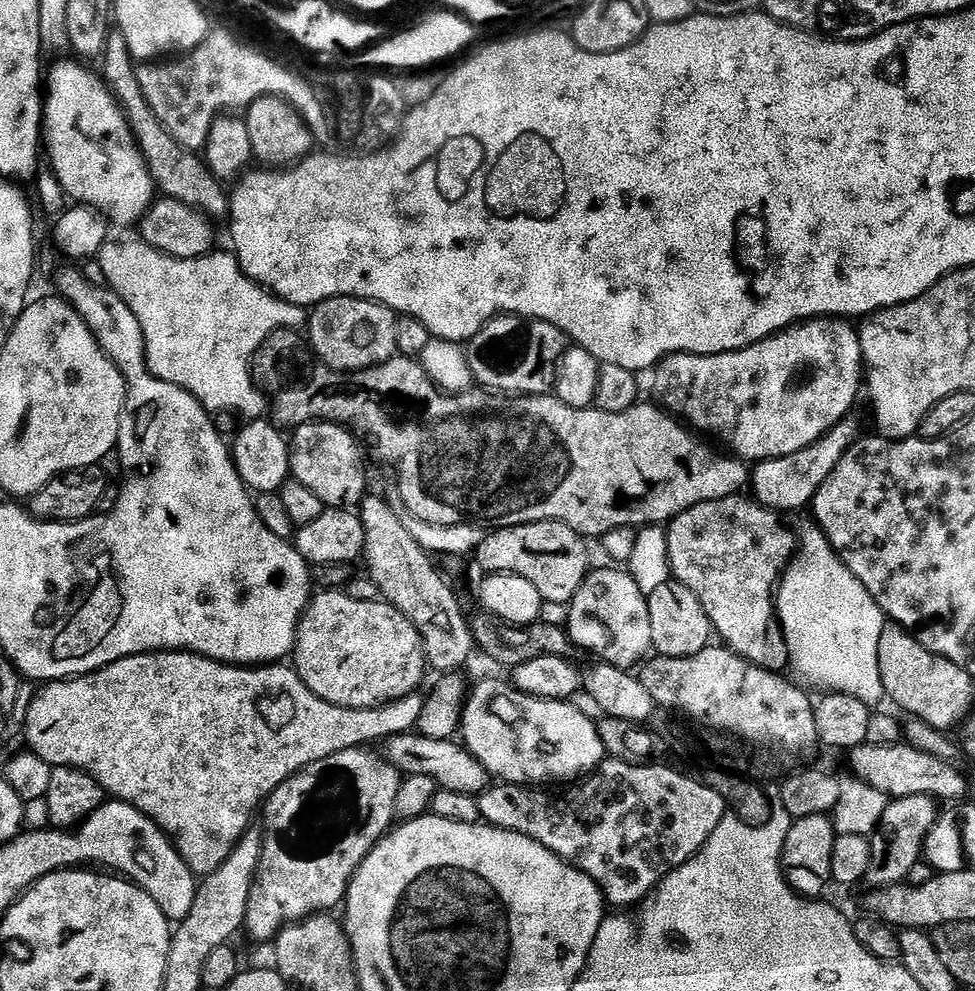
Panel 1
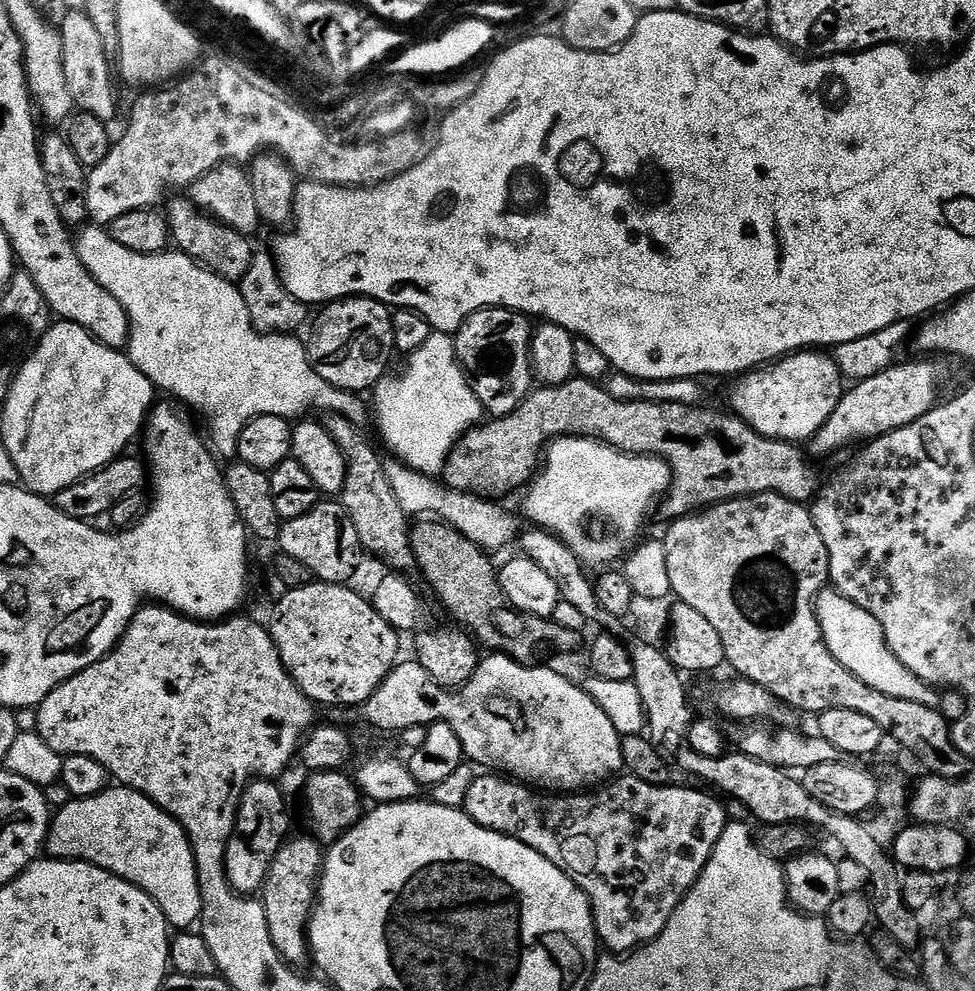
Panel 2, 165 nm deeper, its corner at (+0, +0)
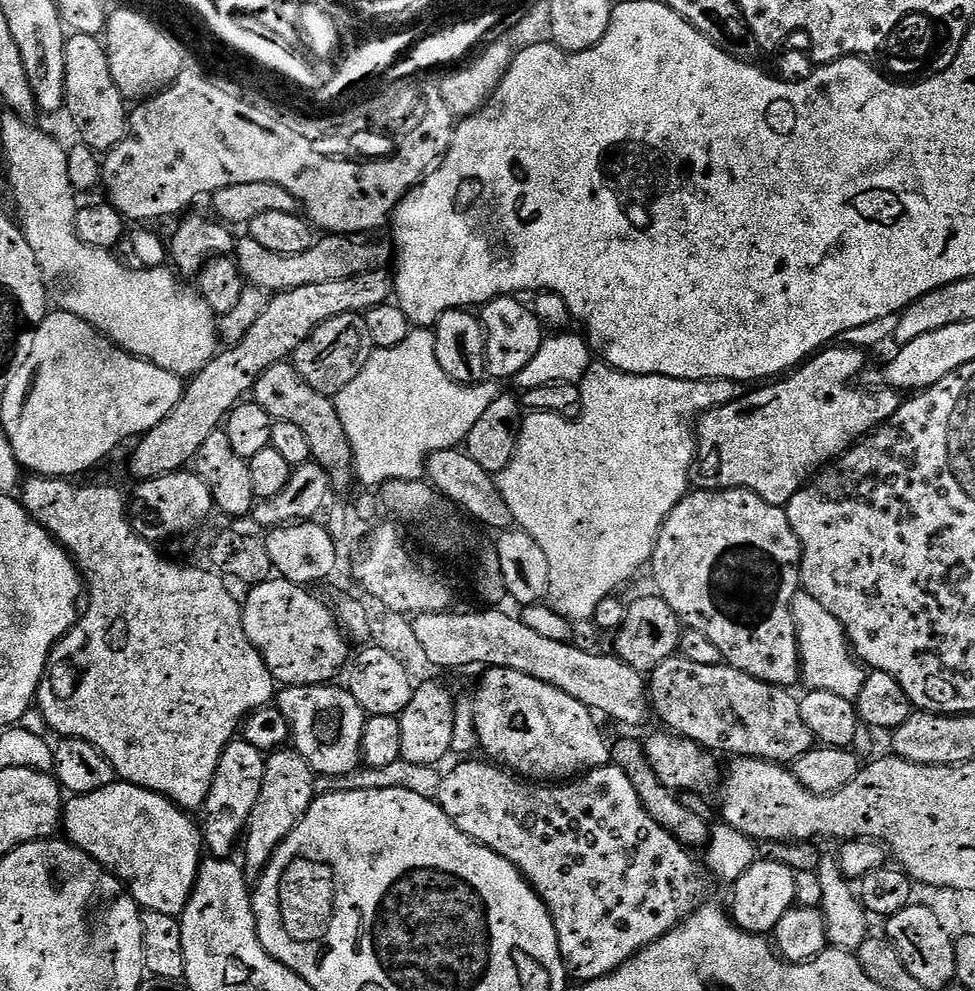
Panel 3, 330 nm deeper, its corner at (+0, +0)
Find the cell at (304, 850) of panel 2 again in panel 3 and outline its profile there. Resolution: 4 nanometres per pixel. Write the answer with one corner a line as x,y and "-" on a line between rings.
285,746
276,749
265,759
266,774
262,794
258,796
258,803
254,806
252,816
248,819
246,835
242,840
244,860
242,864
249,873
263,873
276,853
276,847
294,830
296,823
310,810
316,800
318,777
316,771
302,758
302,754
295,747

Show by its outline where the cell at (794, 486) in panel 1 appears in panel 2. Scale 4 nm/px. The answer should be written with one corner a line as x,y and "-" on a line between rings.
924,359
928,360
912,360
909,364
896,362
872,377
855,381
851,385
852,389
848,393
845,391
835,401
832,413
812,437
810,447
820,456
828,456
847,444
867,442
873,436
879,436
891,428
900,428
927,412
937,403
936,391
940,388
940,375
943,374
944,368
936,361
939,359

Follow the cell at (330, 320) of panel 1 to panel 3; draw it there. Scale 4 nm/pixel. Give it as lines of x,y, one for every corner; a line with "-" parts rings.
358,312
342,314
338,318
330,318
330,322
322,322
302,346
298,346
294,357
294,363
298,374
314,386
322,394
330,397
336,397
358,374
362,374
362,366
370,358
374,350
372,338
370,336
370,326
366,326
364,316

